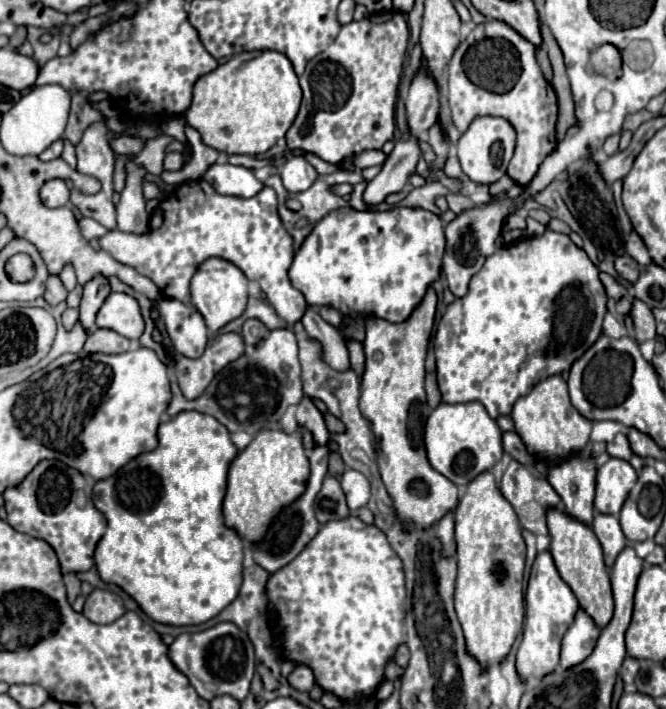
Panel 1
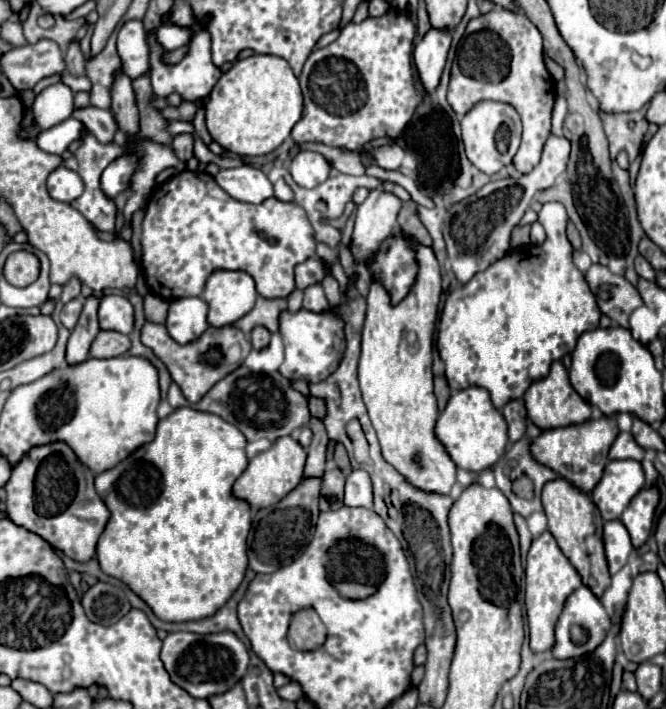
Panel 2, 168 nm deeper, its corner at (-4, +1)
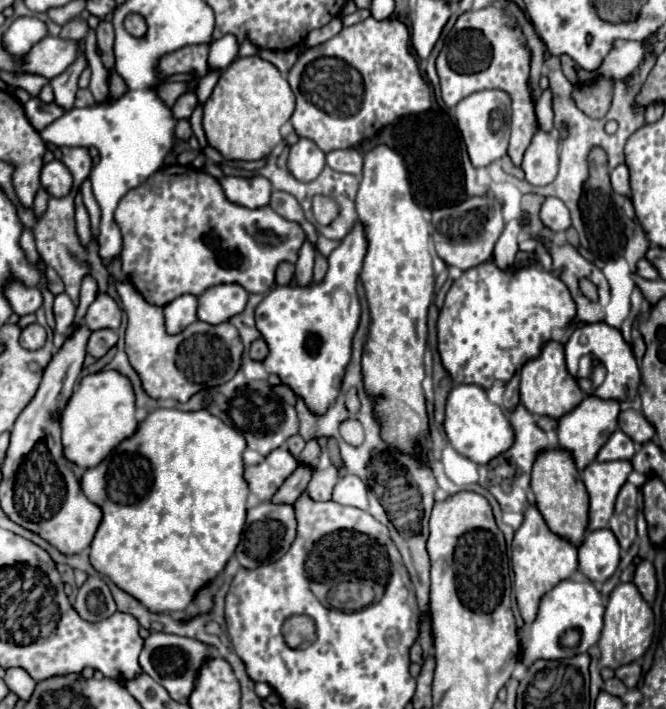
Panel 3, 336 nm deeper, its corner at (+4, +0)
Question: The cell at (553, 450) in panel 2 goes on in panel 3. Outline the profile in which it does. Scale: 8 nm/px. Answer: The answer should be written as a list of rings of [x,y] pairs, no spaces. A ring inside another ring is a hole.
[[[587,396],[573,412],[569,412],[561,420],[557,420],[559,446],[573,456],[579,472],[583,472],[597,458],[597,452],[601,450],[601,446],[617,430],[617,416],[619,416],[619,402],[601,400],[597,396]]]

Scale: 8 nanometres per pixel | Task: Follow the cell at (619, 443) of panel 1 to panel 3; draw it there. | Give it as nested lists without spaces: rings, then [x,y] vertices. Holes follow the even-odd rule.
[[[615,430],[611,434],[611,438],[607,440],[607,444],[599,450],[599,456],[597,460],[599,462],[609,462],[609,460],[631,460],[635,454],[635,446],[633,446],[633,440],[621,432],[621,430]]]

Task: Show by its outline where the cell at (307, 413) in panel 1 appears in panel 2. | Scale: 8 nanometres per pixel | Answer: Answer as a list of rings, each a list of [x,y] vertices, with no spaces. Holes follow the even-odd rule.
[[[313,417],[309,421],[309,427],[313,431],[313,443],[307,447],[307,465],[303,471],[303,479],[321,477],[325,473],[325,451],[327,451],[327,443],[329,443],[325,427],[319,419]]]

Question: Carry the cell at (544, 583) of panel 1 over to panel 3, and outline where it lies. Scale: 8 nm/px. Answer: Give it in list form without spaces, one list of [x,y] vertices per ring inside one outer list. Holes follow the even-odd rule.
[[[529,506],[529,510],[525,512],[525,522],[515,532],[511,562],[513,562],[513,574],[515,574],[517,606],[519,606],[519,612],[525,620],[525,624],[531,624],[535,620],[541,598],[551,588],[555,588],[559,582],[569,580],[579,568],[577,548],[549,530],[543,516],[539,514],[539,510],[535,506]]]

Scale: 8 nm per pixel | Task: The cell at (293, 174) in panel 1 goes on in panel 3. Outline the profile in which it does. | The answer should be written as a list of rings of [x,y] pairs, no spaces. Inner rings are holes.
[[[299,138],[299,142],[291,146],[287,168],[299,182],[311,182],[325,168],[325,154],[317,148],[315,142]]]

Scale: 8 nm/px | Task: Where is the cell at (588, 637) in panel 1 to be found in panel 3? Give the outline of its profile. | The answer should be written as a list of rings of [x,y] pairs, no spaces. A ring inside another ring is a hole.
[[[573,580],[559,582],[551,592],[543,596],[537,618],[533,624],[529,624],[529,640],[525,642],[527,660],[529,662],[535,662],[539,658],[559,660],[587,652],[601,636],[603,612],[605,606],[601,602],[601,596],[589,582],[573,582]],[[569,632],[579,634],[579,642],[575,646],[567,646],[565,636]]]

